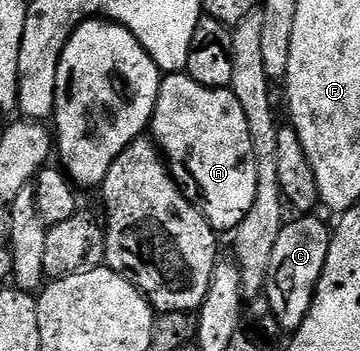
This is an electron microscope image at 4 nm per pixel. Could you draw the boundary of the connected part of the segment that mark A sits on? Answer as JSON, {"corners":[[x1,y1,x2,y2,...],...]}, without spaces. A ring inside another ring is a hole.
{"corners":[[169,73,159,85,159,97,155,101,151,120,151,138,161,149,173,180,181,188,189,202,218,233,236,232,237,227,251,213,257,196,257,166,255,149,251,145,251,129,247,129,247,113,239,105,239,97,223,87,199,85,187,73]]}

